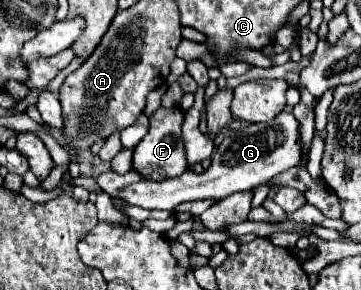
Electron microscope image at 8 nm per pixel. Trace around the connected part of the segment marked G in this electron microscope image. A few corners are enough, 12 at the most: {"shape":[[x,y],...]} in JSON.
{"shape":[[282,111],[216,147],[212,165],[138,181],[144,209],[220,201],[298,165],[298,121]]}

